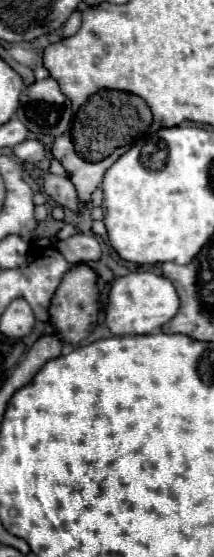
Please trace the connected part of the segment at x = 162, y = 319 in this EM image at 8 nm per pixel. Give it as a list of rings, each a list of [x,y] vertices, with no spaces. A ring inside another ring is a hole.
[[[134,272],[118,278],[108,296],[106,308],[106,326],[114,336],[136,336],[136,334],[152,334],[162,328],[162,324],[170,322],[178,312],[180,300],[172,286],[172,282],[164,276],[152,272]]]

